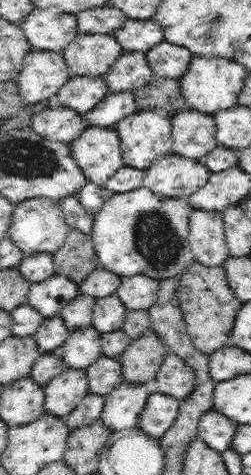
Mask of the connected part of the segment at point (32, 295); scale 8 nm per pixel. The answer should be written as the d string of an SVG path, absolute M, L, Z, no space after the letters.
M54 274L42 283L31 284L27 304L43 318L61 315L62 308L79 294L78 285L66 276Z

